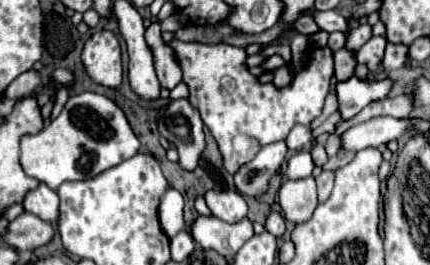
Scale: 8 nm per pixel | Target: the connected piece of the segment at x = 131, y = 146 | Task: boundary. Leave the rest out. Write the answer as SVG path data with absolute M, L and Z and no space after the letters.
M81 92L69 96L61 114L51 120L47 128L43 128L39 134L23 136L21 166L29 176L55 190L67 180L93 178L99 172L135 156L137 150L139 140L133 134L123 110L107 96Z

